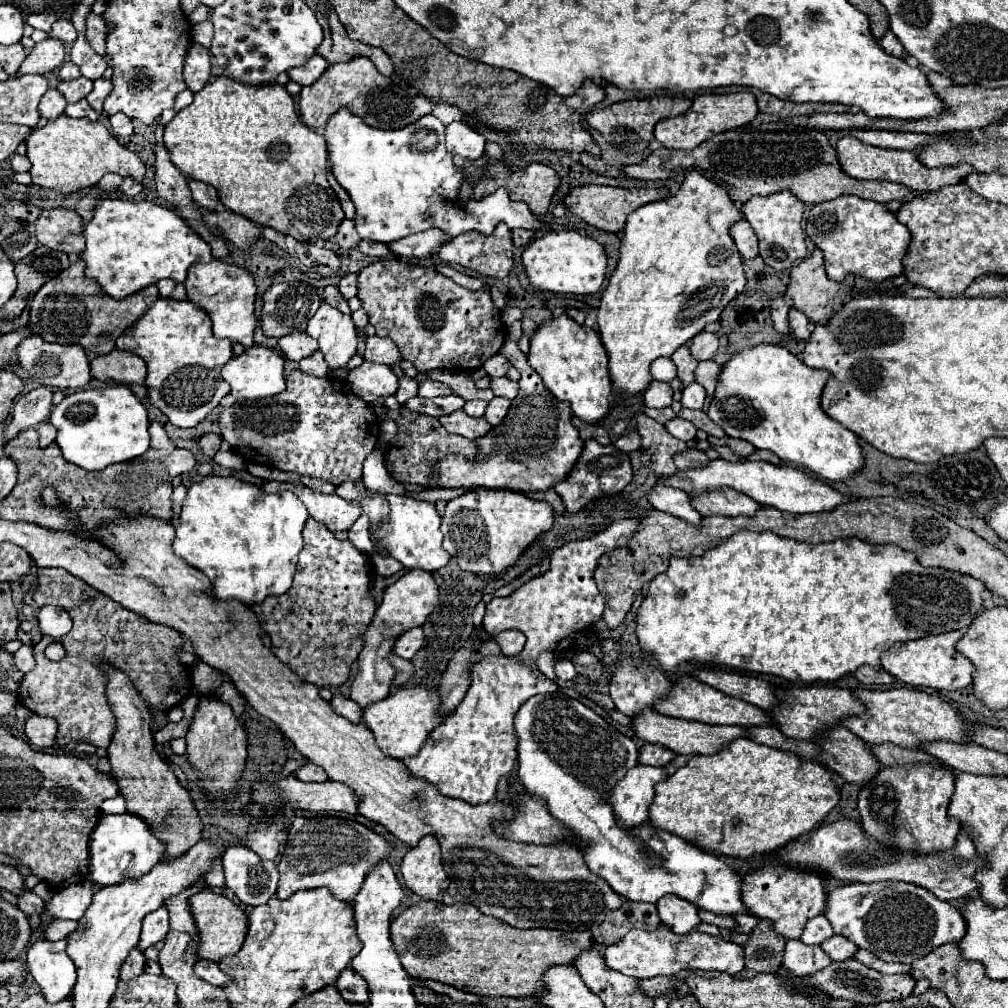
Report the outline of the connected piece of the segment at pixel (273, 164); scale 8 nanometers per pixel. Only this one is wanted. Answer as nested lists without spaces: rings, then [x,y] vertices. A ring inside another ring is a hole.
[[[226,76],[214,78],[194,94],[190,106],[176,112],[164,126],[164,146],[174,166],[188,178],[212,184],[228,210],[248,216],[260,226],[270,226],[280,232],[292,230],[292,238],[298,242],[330,240],[344,220],[340,202],[326,180],[326,140],[300,120],[294,98],[280,84],[242,86]]]

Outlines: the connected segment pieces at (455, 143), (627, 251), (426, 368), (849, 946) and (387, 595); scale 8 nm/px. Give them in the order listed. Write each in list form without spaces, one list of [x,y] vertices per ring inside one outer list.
[[[452,122],[446,126],[446,148],[450,154],[476,160],[484,154],[484,144],[484,136],[464,122]]]
[[[688,172],[678,194],[666,200],[650,202],[634,210],[624,226],[620,242],[620,260],[602,294],[598,308],[598,330],[608,350],[608,372],[614,390],[628,396],[638,394],[652,382],[650,364],[660,356],[672,356],[680,346],[692,340],[706,324],[716,322],[726,304],[744,290],[746,276],[742,258],[728,230],[742,218],[742,212],[722,190],[698,172]]]
[[[378,260],[358,274],[358,298],[362,300],[370,324],[376,328],[376,336],[392,338],[400,356],[412,362],[418,372],[432,372],[438,368],[468,372],[480,368],[490,356],[498,354],[504,344],[504,324],[500,322],[500,310],[494,306],[490,292],[486,288],[476,292],[466,290],[434,268],[422,268],[400,260]]]
[[[832,936],[822,942],[822,950],[832,958],[832,960],[848,960],[854,956],[858,946],[854,946],[852,940],[846,940],[844,936]]]
[[[420,568],[408,570],[398,582],[394,582],[384,590],[382,606],[376,610],[374,620],[370,622],[366,634],[362,636],[366,646],[358,656],[358,674],[350,686],[350,700],[354,700],[360,708],[366,708],[374,702],[384,700],[390,694],[390,686],[396,676],[396,668],[390,666],[390,654],[396,638],[402,636],[406,630],[422,626],[426,618],[432,614],[432,610],[438,606],[438,602],[440,602],[440,594],[432,572]]]

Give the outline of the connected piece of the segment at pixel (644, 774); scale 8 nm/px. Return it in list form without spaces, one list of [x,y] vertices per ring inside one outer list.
[[[636,764],[626,776],[610,790],[608,804],[614,810],[616,824],[624,830],[632,830],[642,824],[650,824],[648,808],[654,800],[654,784],[668,778],[666,768],[652,768]]]

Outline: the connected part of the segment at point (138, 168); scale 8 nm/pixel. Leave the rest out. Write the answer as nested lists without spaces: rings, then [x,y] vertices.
[[[62,114],[58,116],[58,120],[36,128],[28,136],[26,146],[26,156],[32,162],[32,184],[60,192],[62,196],[72,196],[76,192],[96,186],[108,172],[120,174],[122,178],[132,178],[136,182],[142,182],[146,174],[146,164],[136,152],[122,146],[104,124],[90,122],[86,118],[70,118]]]

